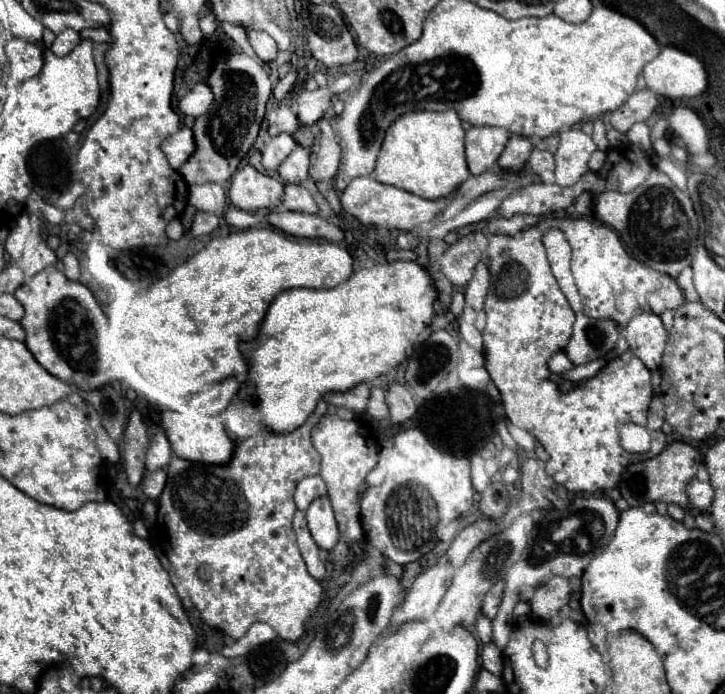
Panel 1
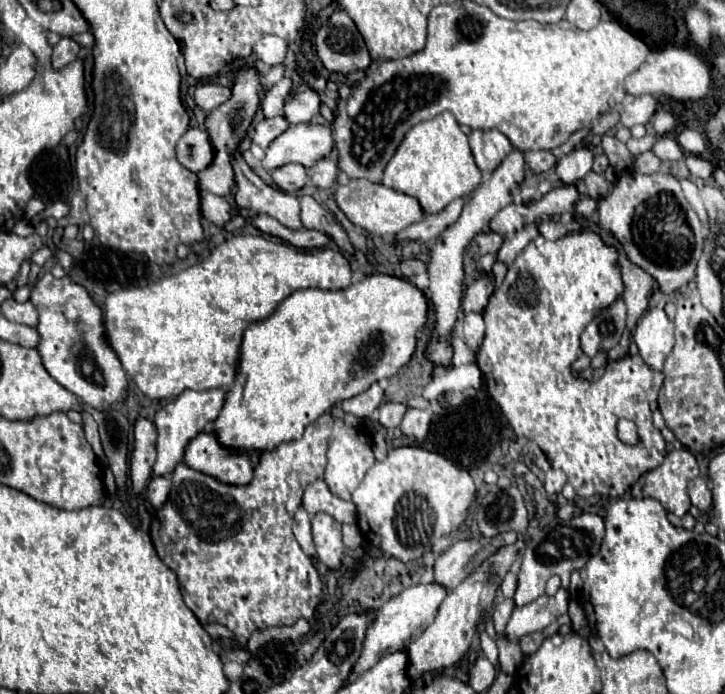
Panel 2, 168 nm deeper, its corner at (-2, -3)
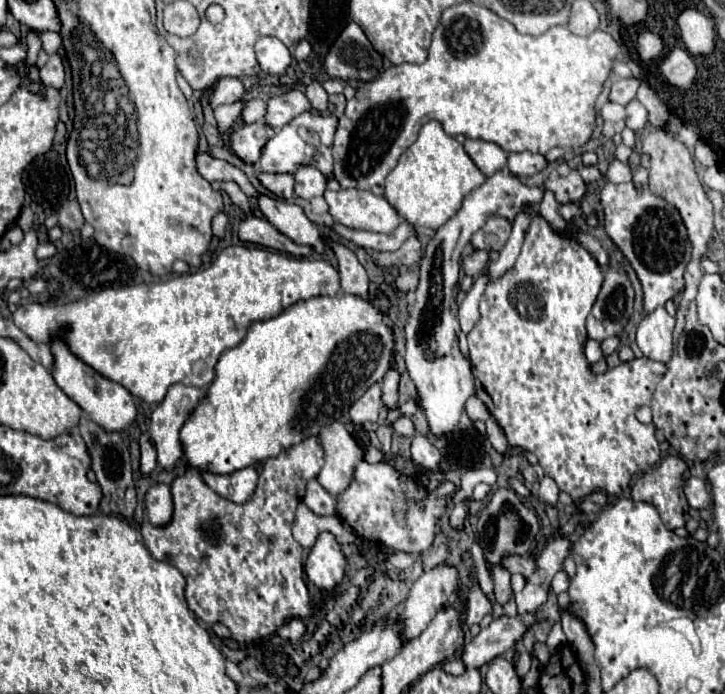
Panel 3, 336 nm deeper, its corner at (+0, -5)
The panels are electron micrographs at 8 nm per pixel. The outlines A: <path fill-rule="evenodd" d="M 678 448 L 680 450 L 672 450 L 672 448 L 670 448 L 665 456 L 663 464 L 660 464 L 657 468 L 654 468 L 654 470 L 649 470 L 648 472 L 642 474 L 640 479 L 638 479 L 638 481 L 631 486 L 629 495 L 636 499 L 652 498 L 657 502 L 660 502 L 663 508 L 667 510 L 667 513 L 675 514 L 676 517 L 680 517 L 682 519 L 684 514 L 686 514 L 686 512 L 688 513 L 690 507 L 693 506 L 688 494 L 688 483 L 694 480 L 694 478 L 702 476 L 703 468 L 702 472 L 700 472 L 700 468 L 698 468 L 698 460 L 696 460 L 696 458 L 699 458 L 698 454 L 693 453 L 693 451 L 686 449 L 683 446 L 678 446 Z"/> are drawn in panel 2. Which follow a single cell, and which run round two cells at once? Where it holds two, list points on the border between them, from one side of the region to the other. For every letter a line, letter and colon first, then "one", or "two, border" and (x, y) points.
A: one

